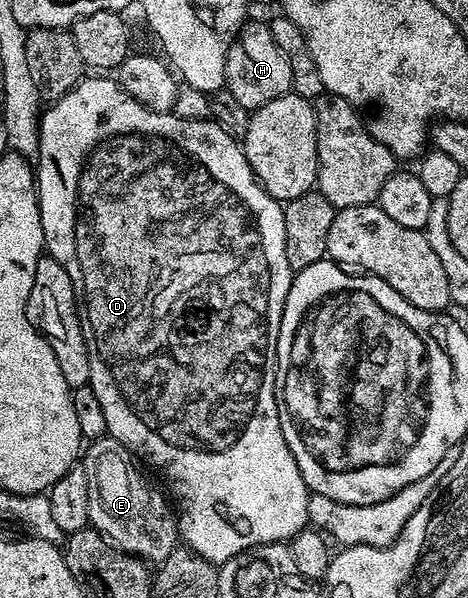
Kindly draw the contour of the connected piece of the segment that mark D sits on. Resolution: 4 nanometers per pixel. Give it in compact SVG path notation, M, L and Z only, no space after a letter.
M85 76L80 79L79 84L70 92L66 92L60 98L51 103L52 106L39 115L40 130L40 158L34 163L34 177L36 179L36 196L40 199L40 219L42 220L42 232L44 233L44 244L47 253L66 272L70 272L70 280L78 283L78 305L80 308L80 327L86 340L86 348L90 352L90 380L94 396L98 396L98 404L102 404L102 416L106 416L107 437L118 440L137 459L149 462L156 470L161 470L166 477L172 481L176 494L180 497L180 510L178 508L179 537L183 545L192 550L198 556L202 556L207 562L222 564L226 560L236 558L243 550L250 550L254 546L265 546L267 542L287 543L300 530L309 525L308 521L308 495L310 493L307 484L302 480L302 472L282 436L282 424L278 416L278 404L276 403L276 345L278 344L278 332L282 312L286 304L288 290L292 286L294 272L290 264L286 264L286 224L284 223L284 208L281 203L275 202L270 195L260 187L256 174L250 168L250 164L244 155L244 147L239 141L236 142L213 120L186 120L179 118L177 114L159 114L150 108L146 108L141 102L135 102L121 87L115 77L112 76Z

